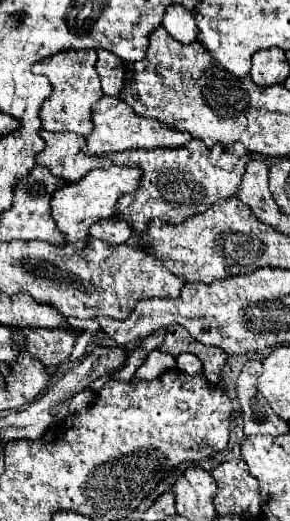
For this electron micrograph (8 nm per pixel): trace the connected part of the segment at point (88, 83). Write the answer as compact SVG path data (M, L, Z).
M62 51L32 67L34 73L46 75L52 85L50 97L46 97L40 107L40 121L46 131L72 131L84 137L92 133L90 109L102 97L96 61L97 51Z

